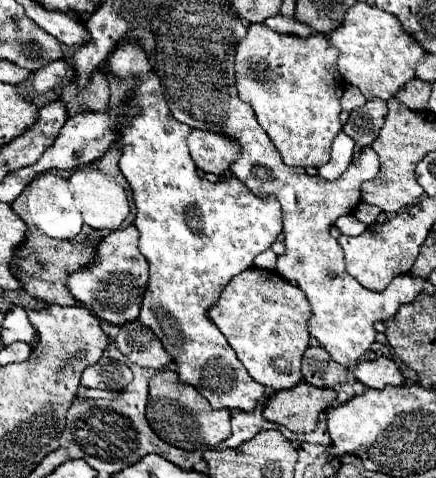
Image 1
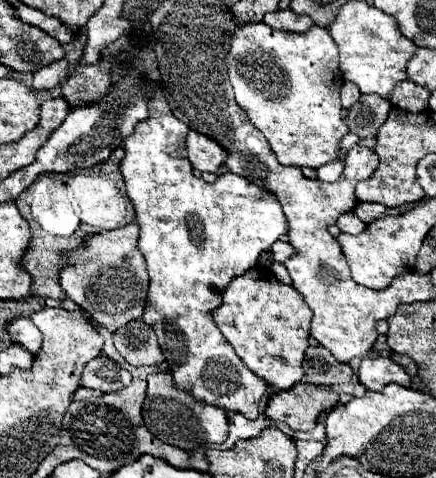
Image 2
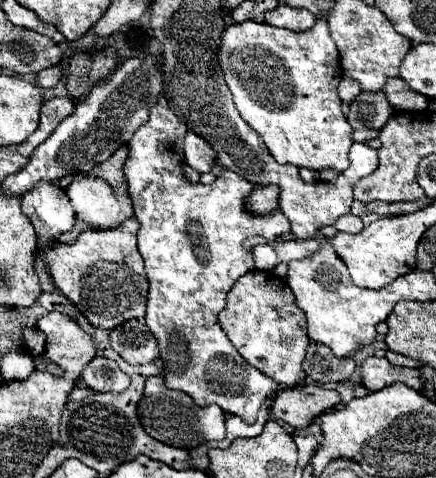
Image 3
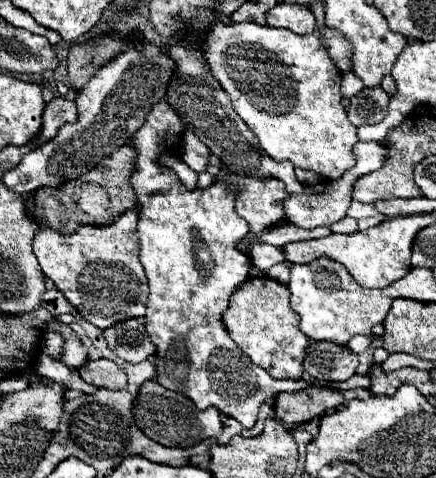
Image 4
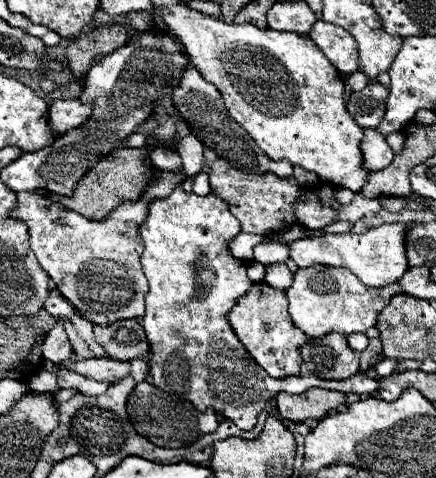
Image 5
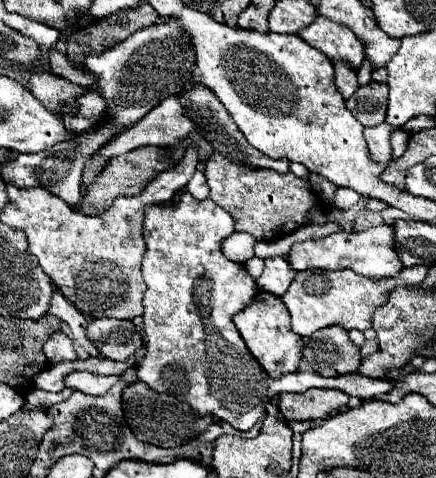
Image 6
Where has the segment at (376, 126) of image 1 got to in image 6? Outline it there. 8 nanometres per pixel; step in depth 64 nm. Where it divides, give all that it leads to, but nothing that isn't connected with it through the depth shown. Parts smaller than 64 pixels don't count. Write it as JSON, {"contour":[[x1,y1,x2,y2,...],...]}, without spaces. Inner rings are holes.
{"contour":[[370,82,366,86,360,86,346,100,346,106,362,126,382,124,388,106,388,86,380,82]]}

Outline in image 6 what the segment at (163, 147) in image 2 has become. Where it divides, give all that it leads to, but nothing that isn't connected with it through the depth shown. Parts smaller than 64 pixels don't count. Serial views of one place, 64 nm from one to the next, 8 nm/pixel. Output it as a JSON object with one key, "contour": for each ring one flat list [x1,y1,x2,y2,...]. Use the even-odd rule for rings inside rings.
{"contour":[[186,192,180,194,180,204,176,208,170,208,170,206,150,206,144,210,144,240,146,240,146,254,144,254,144,260,142,260,142,276,144,276,144,282,148,286,148,290,144,292,144,330,146,330,146,356,142,358,142,362,136,366,136,378,140,382,144,382,146,386,150,386,152,390,156,392,168,392,172,396,176,396,178,400,182,402,188,402,200,416,204,414,212,414,228,424,232,424,236,430,250,430,254,426,254,422,264,414,264,406,268,404,268,400,272,400,274,396,282,394,282,392,304,392,304,390,310,390,310,388,336,388,336,390,342,390,350,396,356,396,360,400,370,400,370,398,376,398,380,394,388,394,394,386,394,378,382,378,382,380,374,380,374,378,366,378,366,376,360,376,360,374,344,374,344,376,334,376,334,378,324,378,320,374,312,374,312,372,294,372,294,374,286,374,278,380,270,378,262,366,252,358,250,350,246,348,240,332,236,330,232,318,244,310,252,300,254,296,258,294,256,290,256,282,252,280,252,276,246,272,243,264,236,264,236,262,230,262,222,250,220,250,220,242,222,238,230,236,234,232,234,220,228,212,224,212,224,208,220,208,218,204,214,204,210,198,204,200,204,202,198,202,198,200,192,200,192,196,188,196]]}

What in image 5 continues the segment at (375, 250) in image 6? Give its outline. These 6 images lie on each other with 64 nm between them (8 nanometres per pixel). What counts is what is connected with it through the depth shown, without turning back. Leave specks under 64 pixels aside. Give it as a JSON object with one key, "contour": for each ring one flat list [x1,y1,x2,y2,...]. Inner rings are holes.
{"contour":[[382,224,378,228,370,228,364,234,324,234,316,238,302,238,290,244,290,258,298,268,308,268,314,264,326,266,344,266,354,272,364,284,380,288,384,284,392,284,404,276,408,270,408,262,404,256,404,236,406,224]]}

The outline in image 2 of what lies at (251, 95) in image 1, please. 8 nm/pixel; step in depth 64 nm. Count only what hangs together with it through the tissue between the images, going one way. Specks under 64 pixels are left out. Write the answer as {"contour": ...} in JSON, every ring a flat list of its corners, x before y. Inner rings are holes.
{"contour":[[264,22,242,24,230,36,230,50,226,54,230,84,236,94,238,106,246,112,248,120,266,136,278,162,284,166,310,166,320,168,332,160,342,160,340,140,350,132,342,120,340,86,344,78,338,68,338,48,328,28,312,26,304,34,274,30]]}

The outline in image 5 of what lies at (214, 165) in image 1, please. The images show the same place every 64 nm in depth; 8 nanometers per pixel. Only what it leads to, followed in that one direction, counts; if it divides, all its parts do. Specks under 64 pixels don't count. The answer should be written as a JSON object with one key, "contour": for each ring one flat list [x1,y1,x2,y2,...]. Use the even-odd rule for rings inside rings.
{"contour":[[188,134,178,144,178,154,182,158,180,172,160,172,160,176,148,184,146,192,136,202,124,202,116,206,104,220,88,220,78,212,64,208,60,202,50,200,48,192,42,190,16,194,18,206,10,210,8,216,28,226,30,248,40,266,54,280,60,294,92,324,110,324,116,320,144,316,148,282,140,266,144,244,138,228,146,220,148,204,152,200,166,198,168,192,172,192,178,184,202,170,202,150,204,146,200,140]]}

